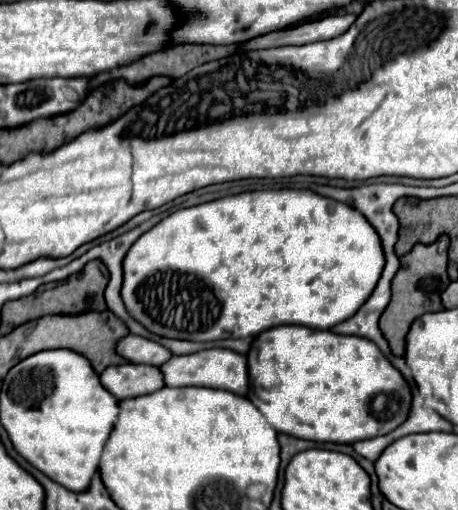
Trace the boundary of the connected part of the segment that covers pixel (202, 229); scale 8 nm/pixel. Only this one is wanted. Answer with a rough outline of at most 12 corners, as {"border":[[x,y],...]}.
{"border":[[222,197],[128,249],[160,337],[330,329],[382,269],[356,209]]}

